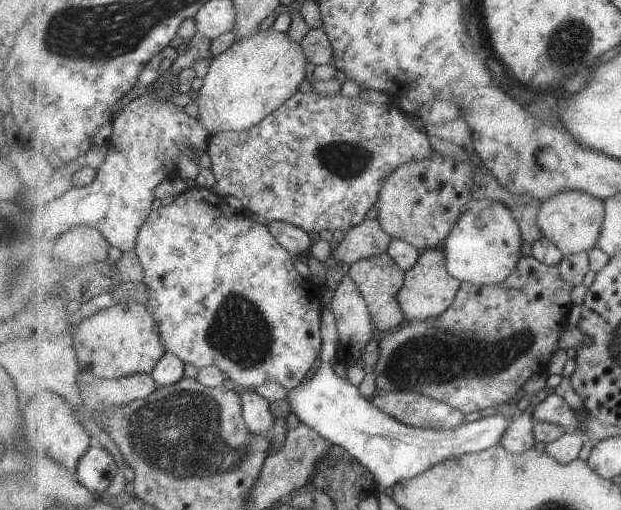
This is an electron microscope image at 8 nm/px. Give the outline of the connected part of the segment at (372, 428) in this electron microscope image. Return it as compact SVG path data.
M324 308L320 319L320 333L320 366L309 381L288 391L287 402L290 404L291 414L300 419L302 424L321 433L332 444L342 446L370 469L378 482L377 491L380 493L384 493L384 488L392 488L397 481L416 477L454 455L479 452L495 446L500 437L504 437L502 433L506 433L506 427L510 427L510 423L516 419L516 416L508 417L497 412L491 417L478 418L456 429L424 429L406 425L360 395L358 386L336 375L332 360L339 347L338 331L334 315Z

